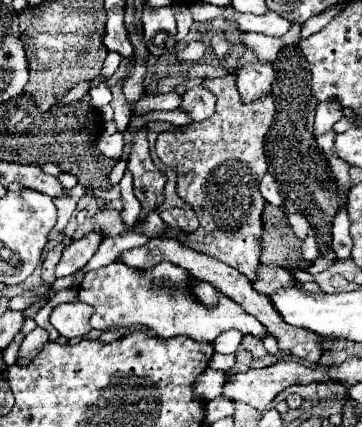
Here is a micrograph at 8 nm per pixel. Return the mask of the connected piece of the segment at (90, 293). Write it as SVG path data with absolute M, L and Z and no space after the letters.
M110 263L108 267L90 271L80 283L80 301L92 305L96 311L92 315L92 327L98 331L124 327L124 325L148 325L160 337L188 335L194 341L212 343L222 331L238 329L240 333L250 333L258 339L270 335L266 327L246 313L238 303L228 297L220 297L216 307L204 307L190 297L190 277L178 265L160 263L154 269L140 271L124 263Z

